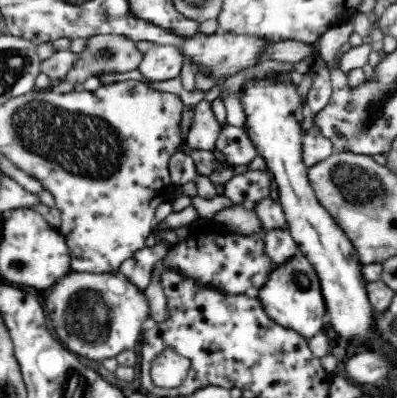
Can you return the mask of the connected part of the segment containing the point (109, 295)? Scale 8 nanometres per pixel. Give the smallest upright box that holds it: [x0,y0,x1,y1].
[42,272,150,359]

